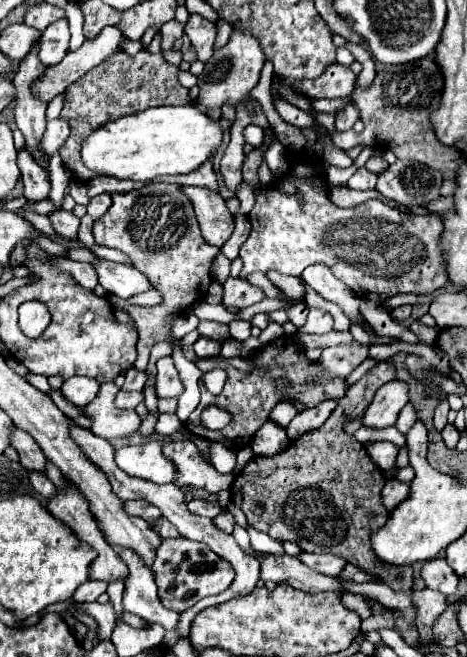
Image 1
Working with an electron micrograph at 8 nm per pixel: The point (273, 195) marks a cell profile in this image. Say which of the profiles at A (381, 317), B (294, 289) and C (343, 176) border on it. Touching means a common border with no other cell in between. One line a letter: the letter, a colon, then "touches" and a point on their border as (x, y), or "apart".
A: touches (372, 300)
B: touches (282, 273)
C: touches (325, 176)

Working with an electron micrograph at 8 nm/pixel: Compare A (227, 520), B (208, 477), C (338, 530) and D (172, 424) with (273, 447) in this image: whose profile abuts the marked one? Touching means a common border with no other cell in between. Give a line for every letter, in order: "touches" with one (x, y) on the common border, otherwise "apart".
A: apart
B: apart
C: touches (274, 454)
D: apart

